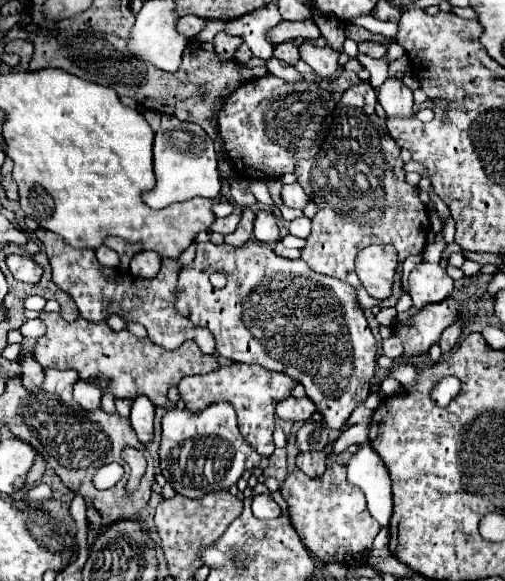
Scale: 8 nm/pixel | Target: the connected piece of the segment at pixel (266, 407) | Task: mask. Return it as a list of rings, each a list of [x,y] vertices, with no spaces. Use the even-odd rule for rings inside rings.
[[[233,363],[227,367],[221,367],[219,371],[205,373],[205,375],[191,375],[181,379],[179,383],[179,395],[185,401],[189,411],[203,411],[209,403],[217,401],[229,401],[237,411],[237,423],[239,431],[245,437],[245,441],[259,453],[269,457],[275,449],[273,432],[275,429],[275,405],[281,399],[287,399],[291,395],[295,381],[287,375],[257,367],[257,365],[243,365]]]

